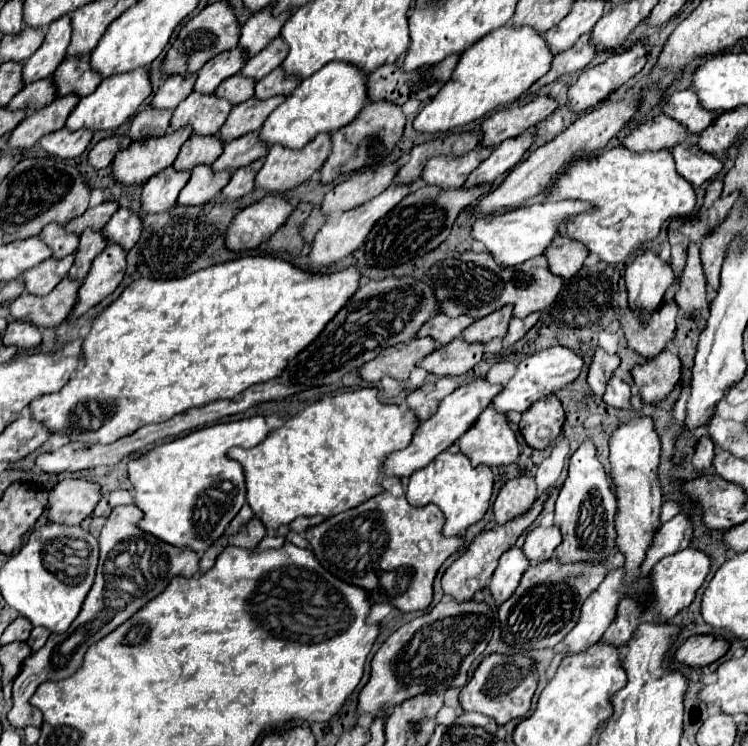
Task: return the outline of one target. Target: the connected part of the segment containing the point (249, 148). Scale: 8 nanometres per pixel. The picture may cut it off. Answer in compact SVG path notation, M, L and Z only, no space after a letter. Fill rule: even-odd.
M248 133L244 137L238 137L230 143L224 143L222 155L210 165L214 171L236 171L238 167L244 167L268 153L266 145L258 139L258 133Z

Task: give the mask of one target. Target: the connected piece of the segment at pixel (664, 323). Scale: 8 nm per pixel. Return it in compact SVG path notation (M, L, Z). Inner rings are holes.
M664 301L656 313L646 317L646 323L640 323L638 315L626 305L620 305L616 313L624 325L628 345L642 357L656 357L676 337L678 305L674 301Z

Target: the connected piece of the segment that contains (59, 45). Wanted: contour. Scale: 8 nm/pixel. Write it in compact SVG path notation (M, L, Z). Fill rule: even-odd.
M66 15L46 29L44 43L22 67L22 81L34 83L52 75L60 61L64 59L68 43L70 43L70 17Z

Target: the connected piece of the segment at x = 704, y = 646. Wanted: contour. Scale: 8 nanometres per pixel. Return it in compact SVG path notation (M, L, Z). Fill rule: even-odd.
M694 635L688 637L674 653L674 659L682 665L688 667L706 667L714 661L718 661L726 651L728 651L730 643L726 639L720 637L712 637L712 635Z

